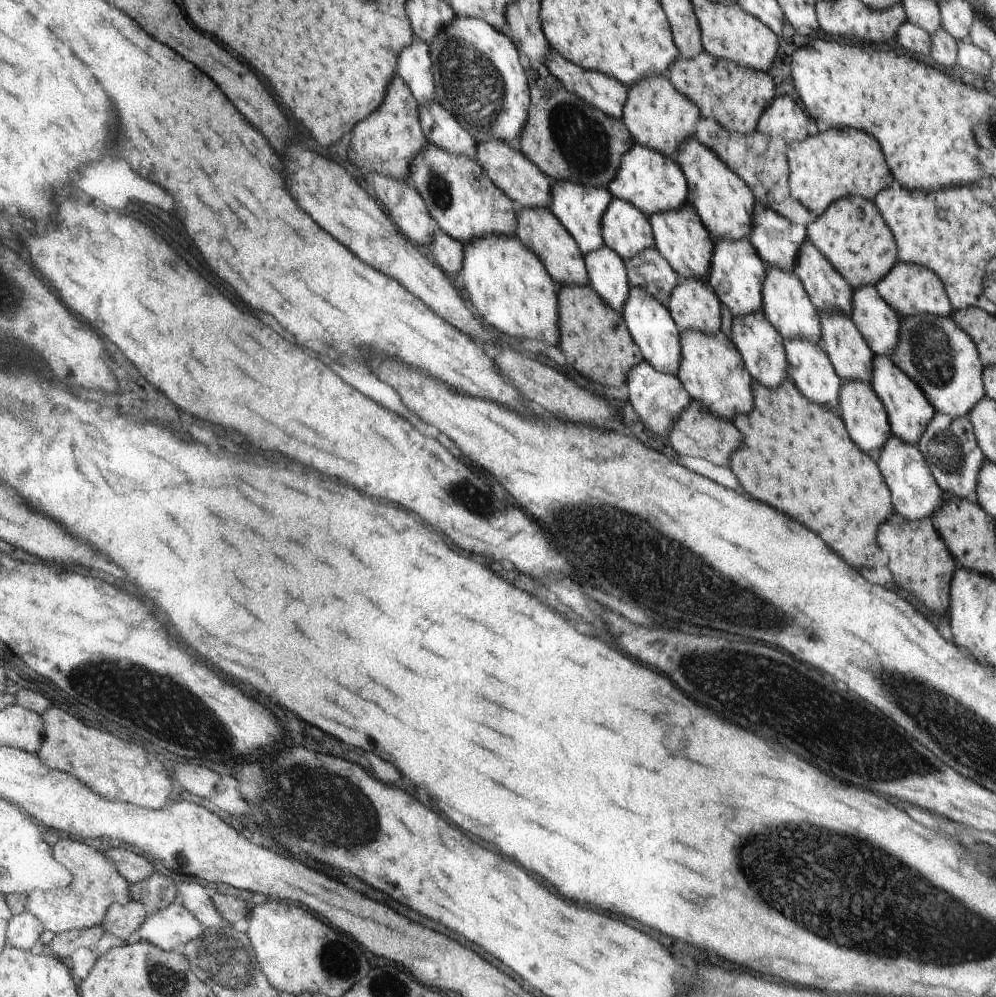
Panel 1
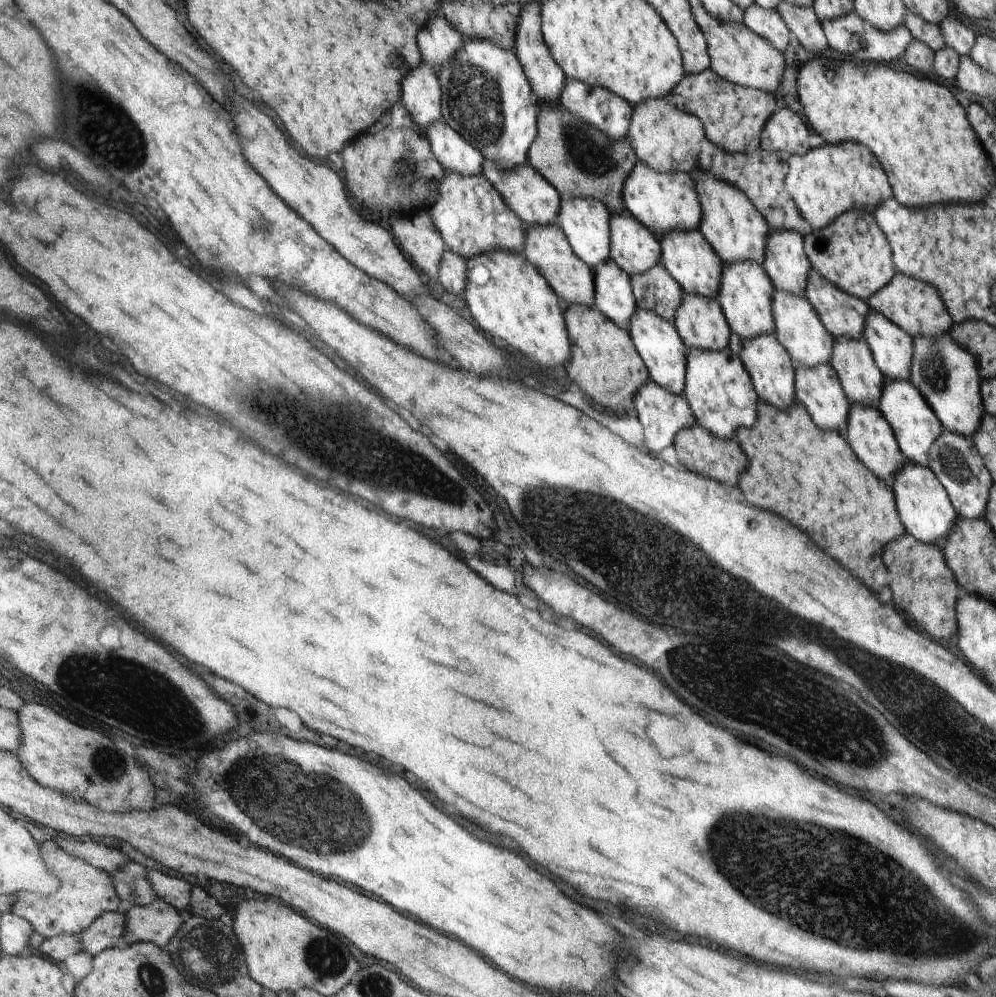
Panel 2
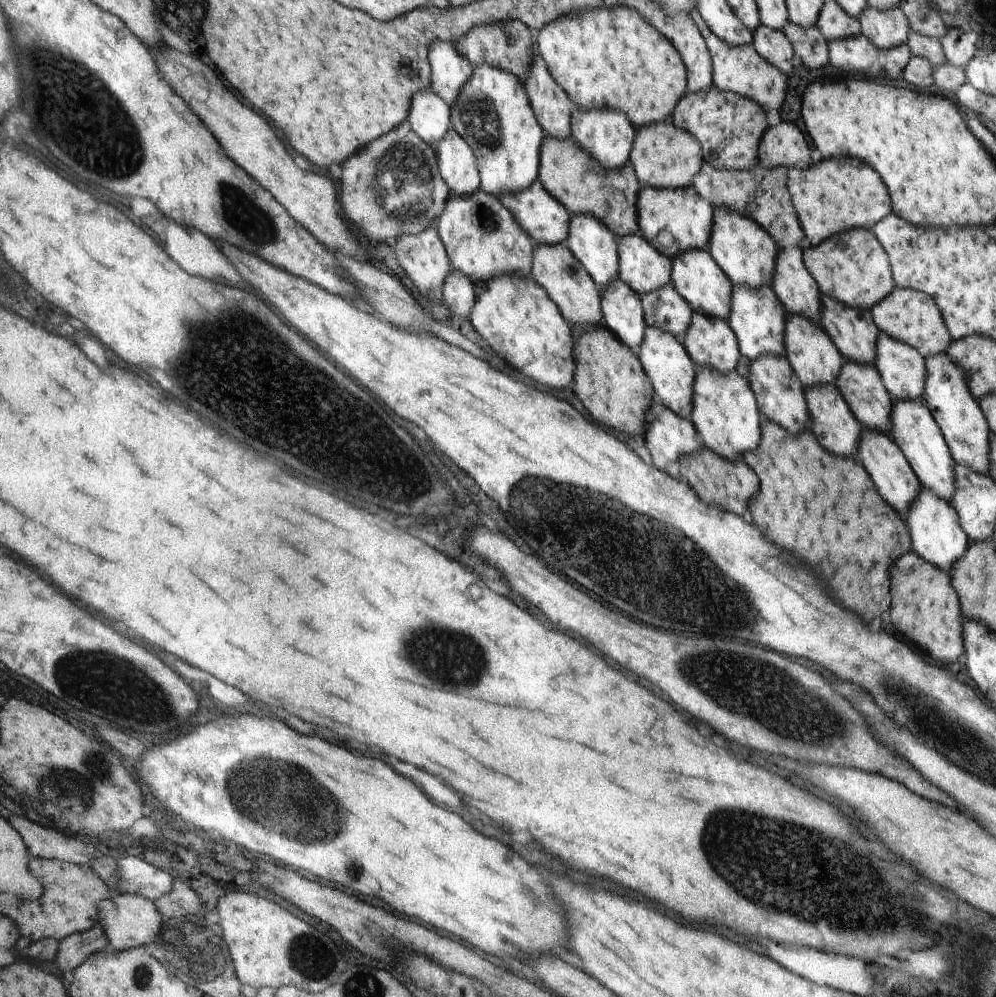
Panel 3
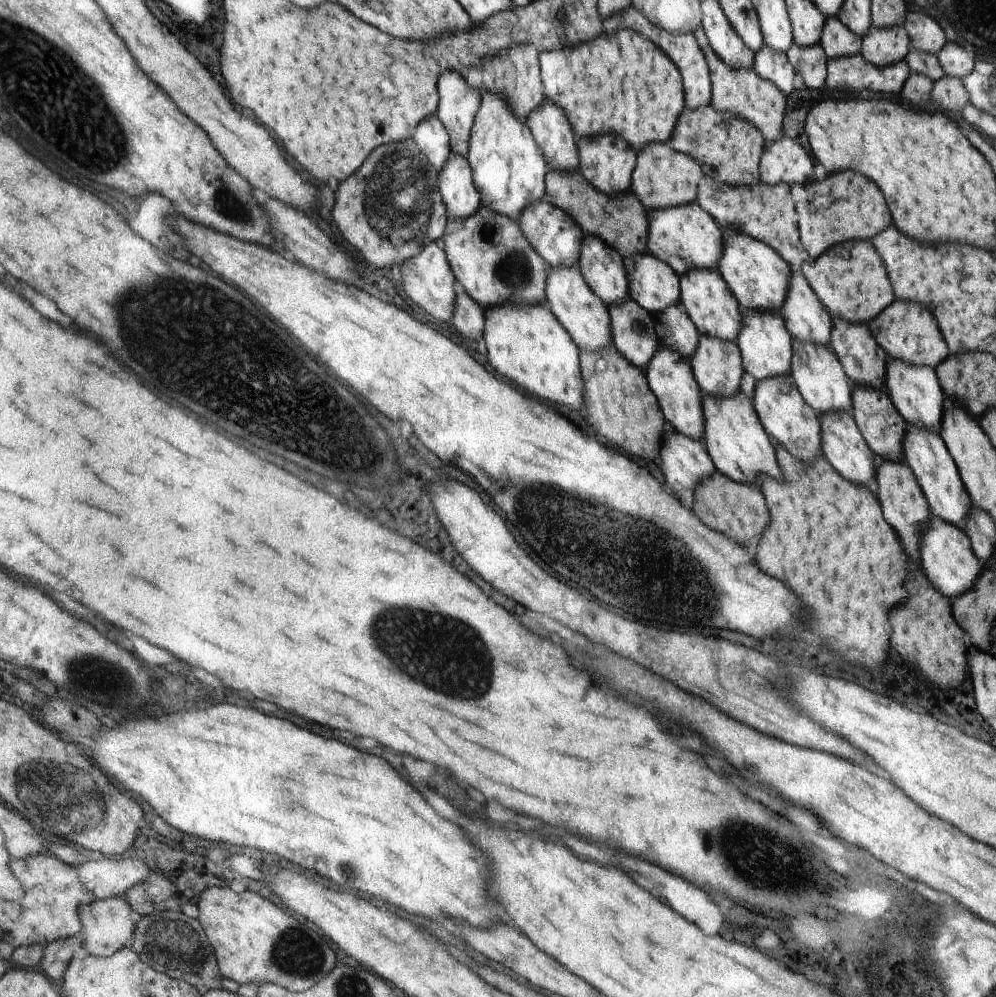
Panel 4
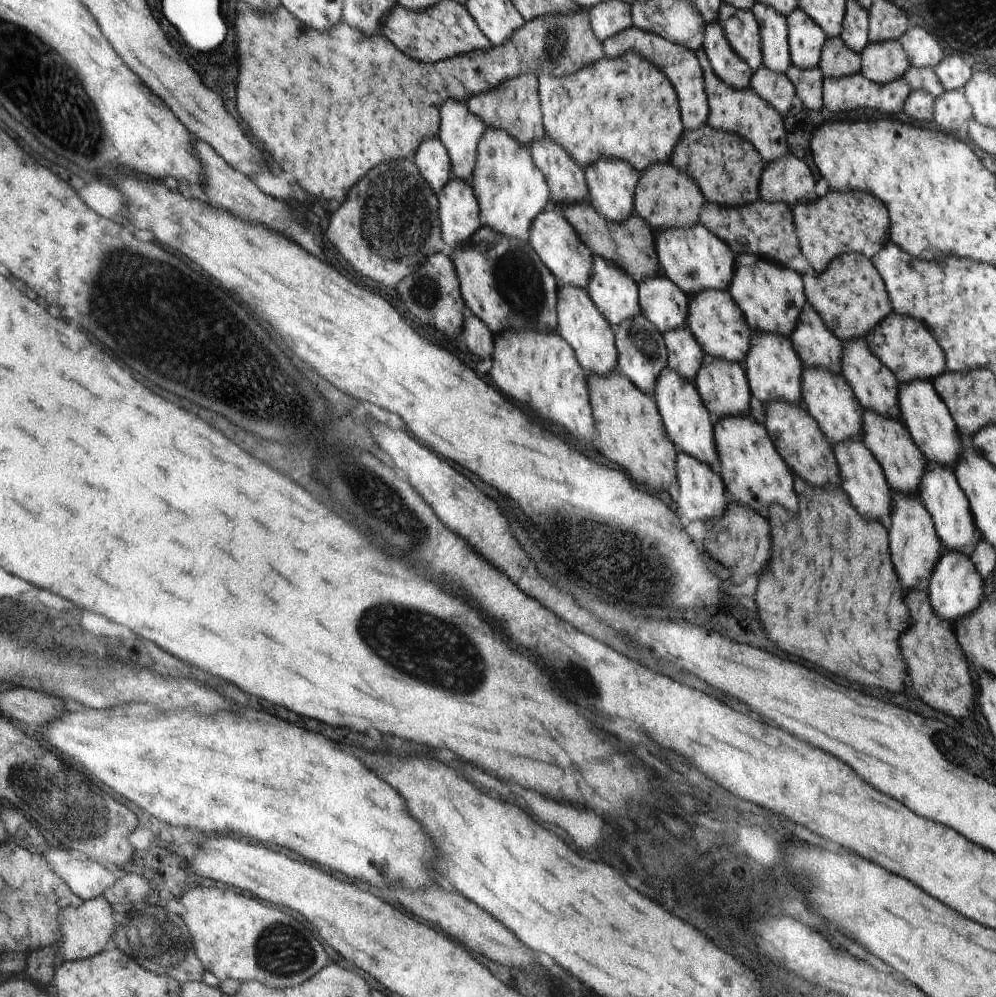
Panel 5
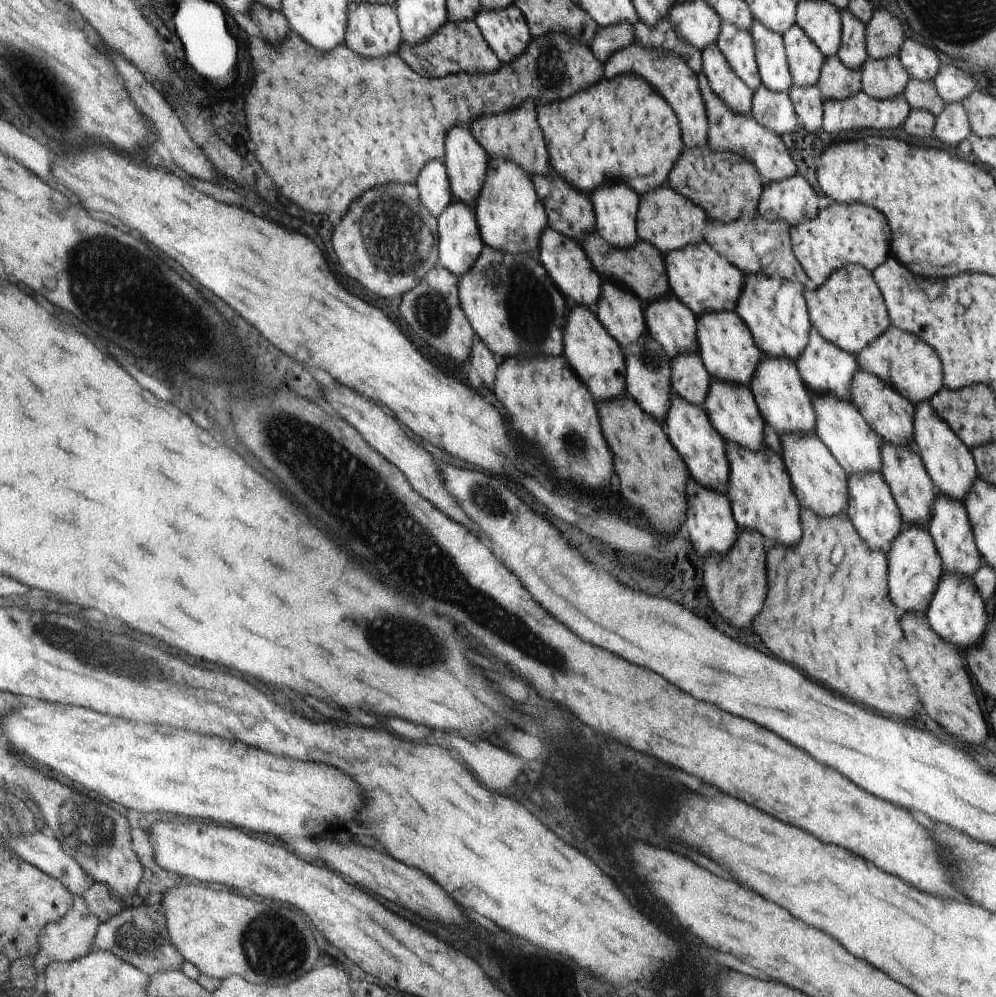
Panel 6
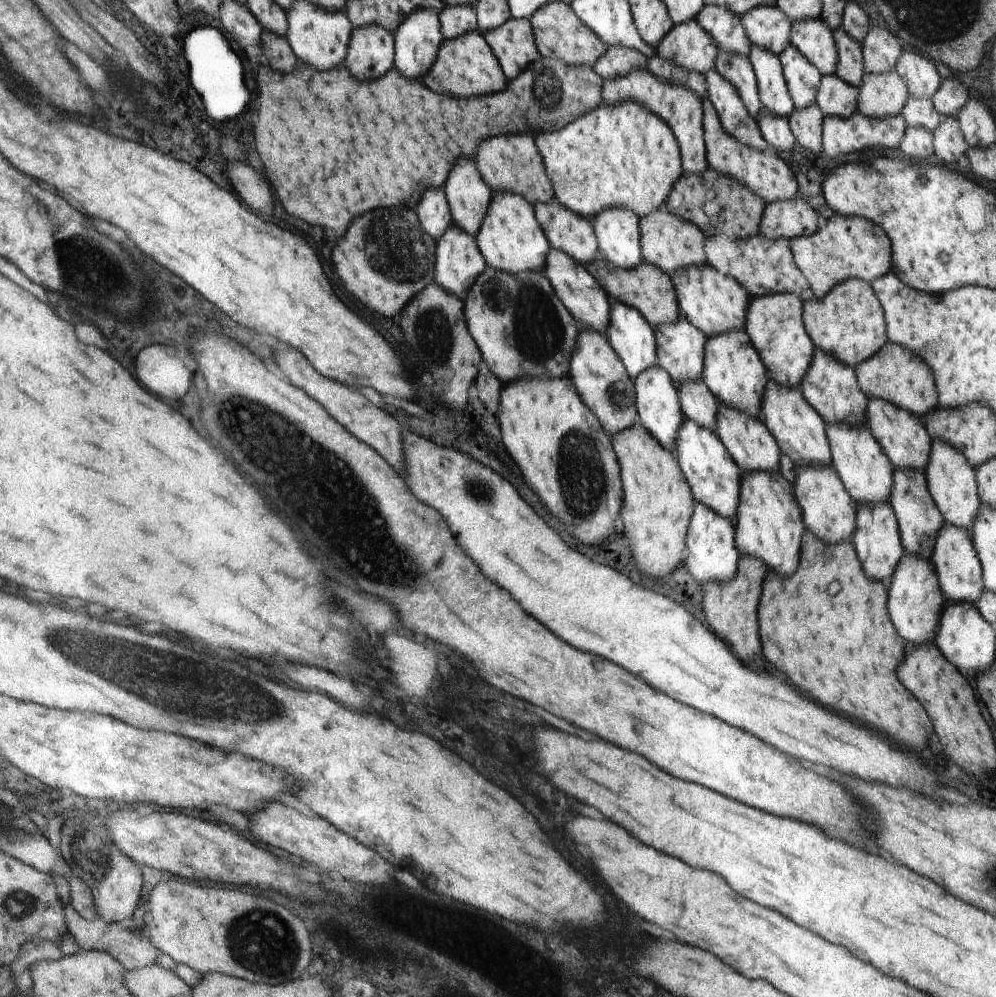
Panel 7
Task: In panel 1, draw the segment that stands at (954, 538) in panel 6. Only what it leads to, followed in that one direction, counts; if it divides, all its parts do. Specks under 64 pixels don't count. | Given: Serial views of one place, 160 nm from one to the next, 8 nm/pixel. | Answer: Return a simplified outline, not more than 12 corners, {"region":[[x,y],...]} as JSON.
{"region":[[888,355],[871,384],[893,435],[916,446],[937,409]]}

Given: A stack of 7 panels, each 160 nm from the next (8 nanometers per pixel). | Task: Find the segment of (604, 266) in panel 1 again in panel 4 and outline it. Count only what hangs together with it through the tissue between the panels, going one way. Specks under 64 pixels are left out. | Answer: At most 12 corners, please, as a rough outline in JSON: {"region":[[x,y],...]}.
{"region":[[634,299],[610,305],[614,344],[644,371],[656,333]]}

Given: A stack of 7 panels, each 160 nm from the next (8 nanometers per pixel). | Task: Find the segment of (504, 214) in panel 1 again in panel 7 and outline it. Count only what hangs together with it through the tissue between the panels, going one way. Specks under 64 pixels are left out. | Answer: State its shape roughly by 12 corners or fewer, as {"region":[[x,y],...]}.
{"region":[[544,271],[465,297],[498,380],[568,375],[580,326]]}

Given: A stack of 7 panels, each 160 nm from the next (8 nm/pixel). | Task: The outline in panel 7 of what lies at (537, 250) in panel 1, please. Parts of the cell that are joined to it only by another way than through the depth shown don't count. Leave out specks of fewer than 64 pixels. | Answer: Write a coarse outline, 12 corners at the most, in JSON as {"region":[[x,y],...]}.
{"region":[[582,329],[577,393],[610,434],[640,421],[636,386],[608,338]]}

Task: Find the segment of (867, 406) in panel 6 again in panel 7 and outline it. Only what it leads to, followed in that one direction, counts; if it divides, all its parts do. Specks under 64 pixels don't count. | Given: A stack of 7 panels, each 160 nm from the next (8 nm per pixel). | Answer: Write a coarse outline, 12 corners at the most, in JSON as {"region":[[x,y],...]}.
{"region":[[870,397],[865,422],[895,469],[924,471],[922,416]]}

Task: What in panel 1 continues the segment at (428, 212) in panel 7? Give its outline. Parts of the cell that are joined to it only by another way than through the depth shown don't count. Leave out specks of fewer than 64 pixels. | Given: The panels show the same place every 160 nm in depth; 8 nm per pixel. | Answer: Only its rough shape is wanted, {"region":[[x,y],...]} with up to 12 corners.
{"region":[[414,35],[401,50],[398,76],[421,104],[433,101],[436,83],[429,44]]}

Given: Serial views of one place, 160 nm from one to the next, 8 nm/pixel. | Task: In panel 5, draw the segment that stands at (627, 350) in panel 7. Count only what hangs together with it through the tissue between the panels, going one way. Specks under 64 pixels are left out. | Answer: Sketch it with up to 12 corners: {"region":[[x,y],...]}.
{"region":[[594,255],[586,289],[615,328],[640,312],[639,288]]}

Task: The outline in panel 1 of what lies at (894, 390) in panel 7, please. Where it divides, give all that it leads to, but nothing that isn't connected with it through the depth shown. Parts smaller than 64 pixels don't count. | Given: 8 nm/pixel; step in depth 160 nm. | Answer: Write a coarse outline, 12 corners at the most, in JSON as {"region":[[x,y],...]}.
{"region":[[898,260],[875,284],[900,317],[950,317],[944,283]]}

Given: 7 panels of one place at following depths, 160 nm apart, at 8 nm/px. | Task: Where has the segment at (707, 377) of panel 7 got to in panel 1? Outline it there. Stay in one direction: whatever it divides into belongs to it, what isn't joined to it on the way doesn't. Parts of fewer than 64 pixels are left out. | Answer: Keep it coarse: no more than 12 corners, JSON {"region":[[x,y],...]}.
{"region":[[690,203],[652,216],[680,278],[707,280],[712,240]]}

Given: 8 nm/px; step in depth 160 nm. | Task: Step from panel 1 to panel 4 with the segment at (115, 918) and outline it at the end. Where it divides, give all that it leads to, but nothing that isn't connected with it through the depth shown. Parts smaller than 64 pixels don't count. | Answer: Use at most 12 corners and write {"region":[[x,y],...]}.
{"region":[[80,935],[44,946],[39,968],[61,981]]}

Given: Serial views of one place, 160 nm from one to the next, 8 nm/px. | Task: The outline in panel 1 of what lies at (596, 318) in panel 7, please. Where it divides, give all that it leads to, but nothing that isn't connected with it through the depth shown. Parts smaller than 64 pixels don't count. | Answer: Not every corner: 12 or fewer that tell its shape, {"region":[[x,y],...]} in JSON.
{"region":[[477,145],[476,160],[520,208],[548,207],[552,180],[516,145]]}

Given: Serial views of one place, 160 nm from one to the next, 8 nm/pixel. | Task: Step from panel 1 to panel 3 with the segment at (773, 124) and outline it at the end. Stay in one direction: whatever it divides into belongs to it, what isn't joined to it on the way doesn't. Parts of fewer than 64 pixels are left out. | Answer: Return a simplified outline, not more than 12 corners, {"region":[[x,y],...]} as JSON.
{"region":[[781,121],[765,132],[759,164],[802,170],[810,150],[802,130]]}

